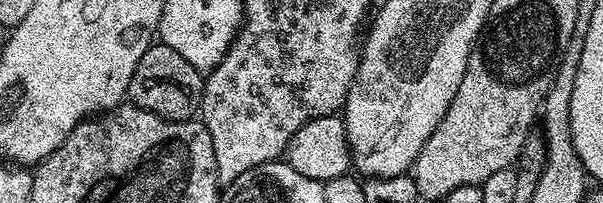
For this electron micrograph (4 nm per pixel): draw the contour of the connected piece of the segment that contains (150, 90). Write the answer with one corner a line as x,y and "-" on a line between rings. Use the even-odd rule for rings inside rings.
154,42
147,54
139,58
139,66
135,66
135,74
131,74
127,96
137,107
159,114
164,120
192,120
198,115
204,89
205,81
199,69
176,50
171,50
171,46

